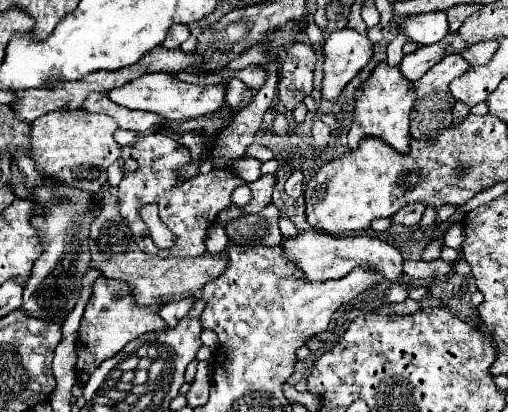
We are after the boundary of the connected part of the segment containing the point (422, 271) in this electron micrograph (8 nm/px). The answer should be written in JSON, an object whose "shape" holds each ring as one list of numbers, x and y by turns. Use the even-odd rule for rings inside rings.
{"shape":[[409,260,403,264,403,272,417,280,417,278,431,278,435,274,449,274,449,270,453,268,453,264,443,262,443,260,435,260,435,262,417,262,417,260]]}

